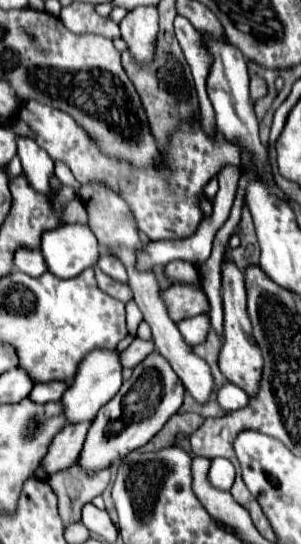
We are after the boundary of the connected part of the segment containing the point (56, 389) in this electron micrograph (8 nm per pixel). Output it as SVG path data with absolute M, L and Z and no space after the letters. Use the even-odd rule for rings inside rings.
M36 383L30 399L36 403L48 403L62 399L62 391L66 391L66 383Z

